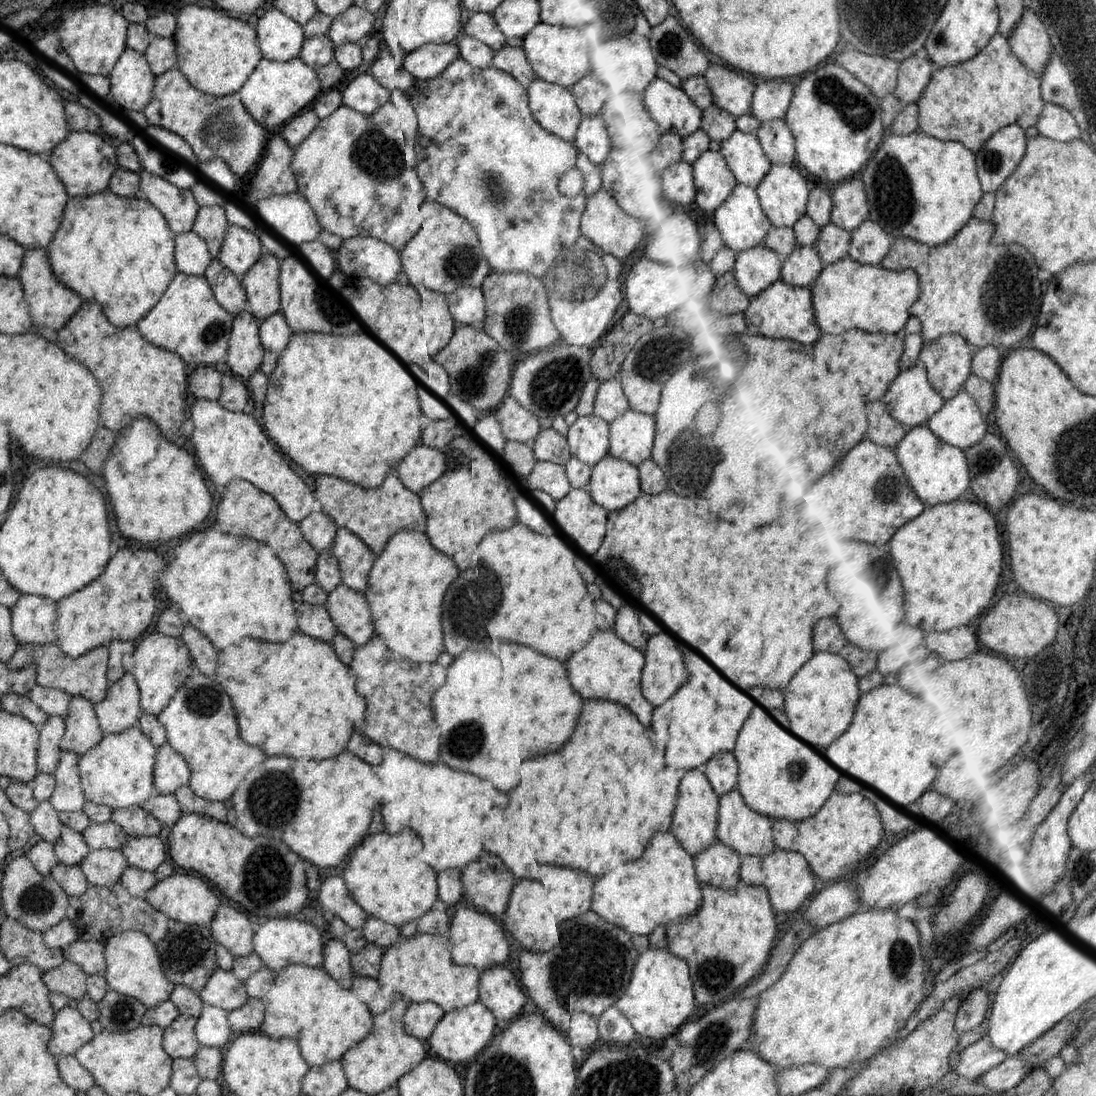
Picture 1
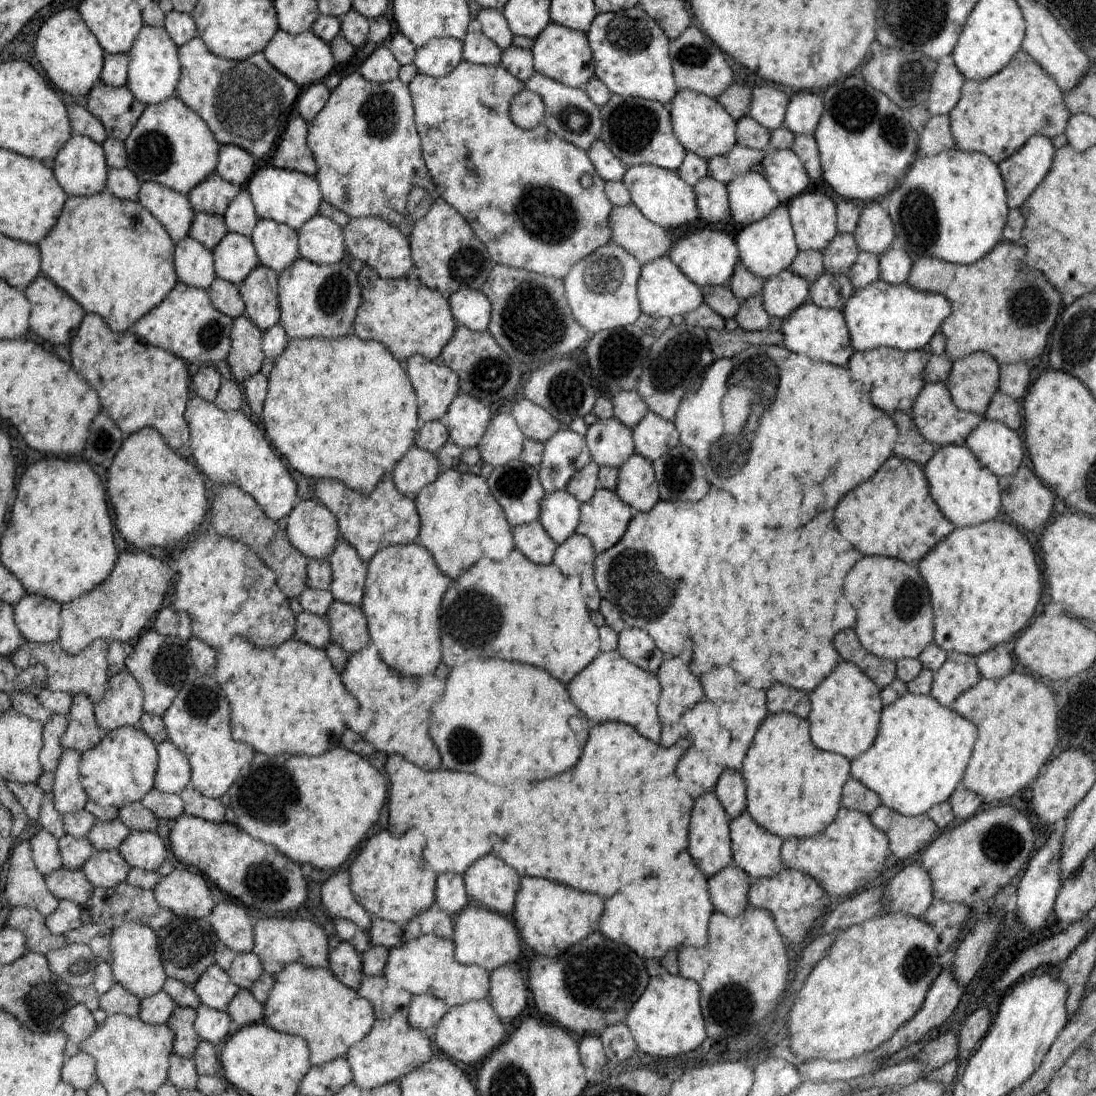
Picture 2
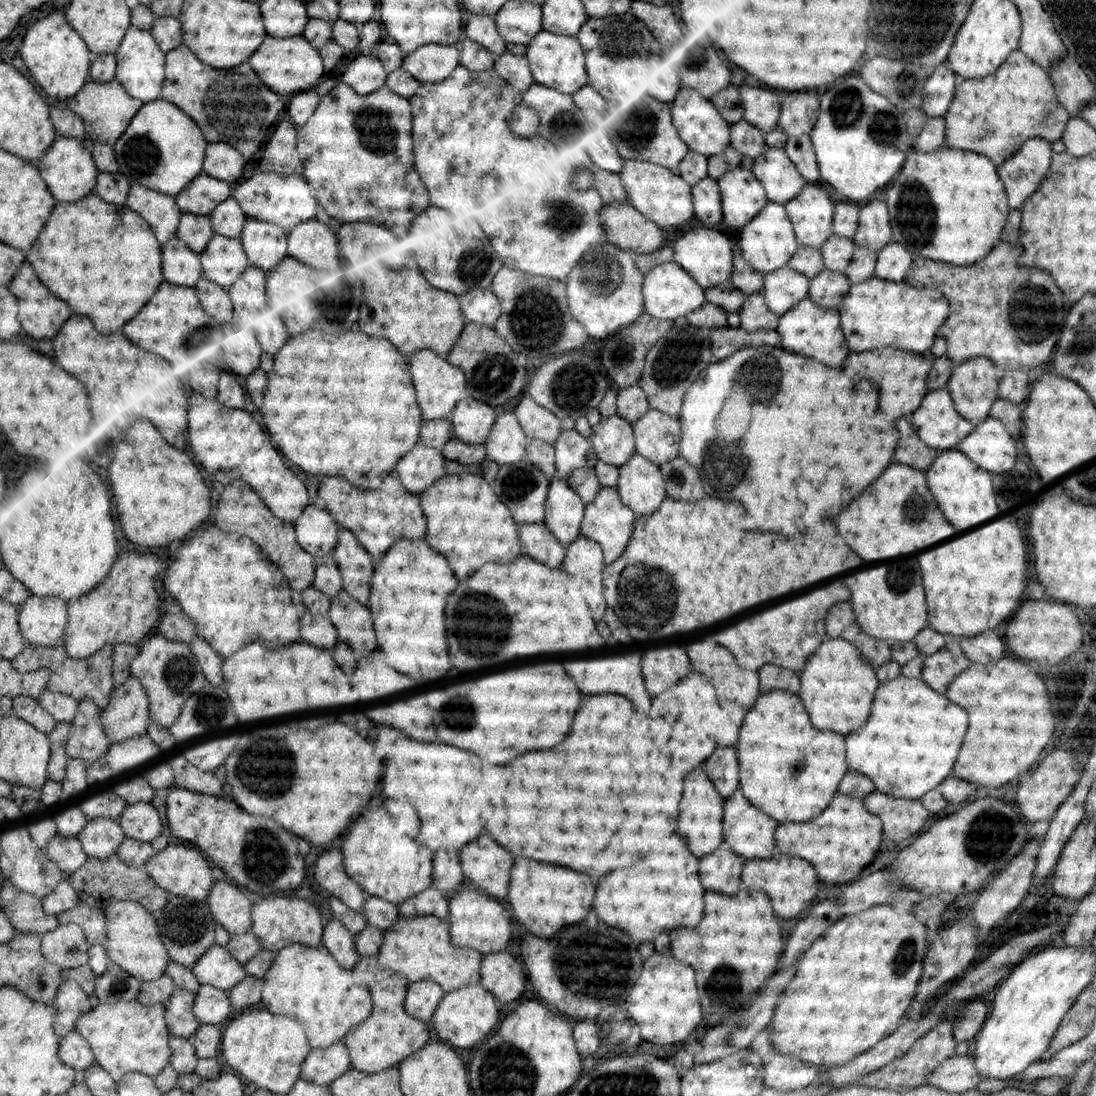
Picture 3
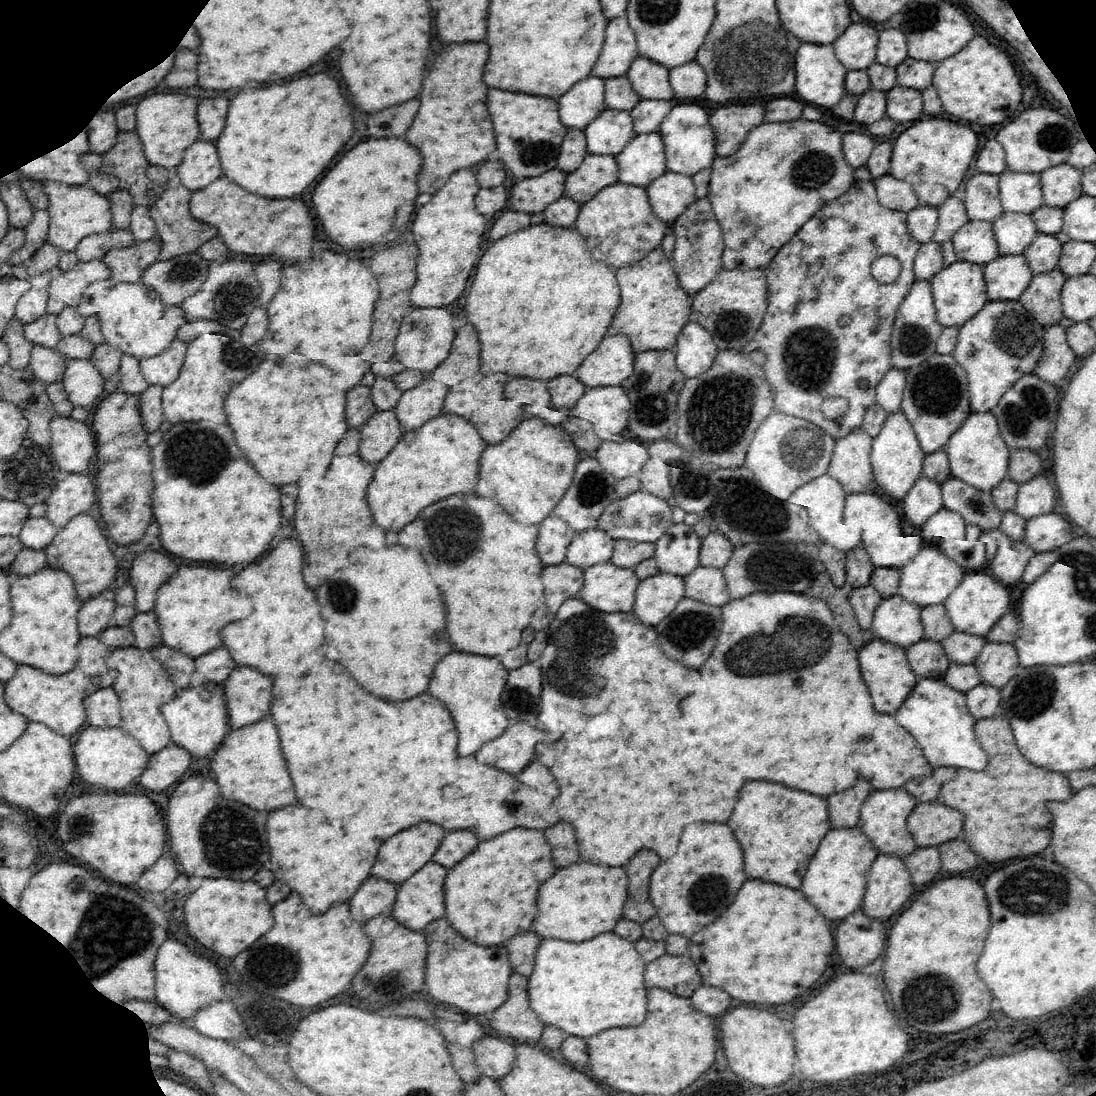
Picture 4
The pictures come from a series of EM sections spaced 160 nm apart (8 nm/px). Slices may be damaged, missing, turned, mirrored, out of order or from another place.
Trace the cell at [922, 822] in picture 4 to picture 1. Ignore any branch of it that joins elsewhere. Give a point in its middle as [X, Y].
[949, 360]

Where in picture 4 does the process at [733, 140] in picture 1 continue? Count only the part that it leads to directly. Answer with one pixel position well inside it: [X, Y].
[1008, 567]

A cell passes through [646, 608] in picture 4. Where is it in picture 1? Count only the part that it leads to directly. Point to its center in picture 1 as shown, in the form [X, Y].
[613, 483]

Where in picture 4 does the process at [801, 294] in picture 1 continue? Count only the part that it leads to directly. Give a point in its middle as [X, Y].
[884, 669]

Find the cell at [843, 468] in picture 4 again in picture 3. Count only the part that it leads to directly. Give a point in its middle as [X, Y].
[625, 228]

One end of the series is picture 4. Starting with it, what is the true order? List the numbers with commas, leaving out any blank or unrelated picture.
4, 2, 3, 1

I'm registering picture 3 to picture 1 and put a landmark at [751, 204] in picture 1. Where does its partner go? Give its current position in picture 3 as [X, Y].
[767, 219]

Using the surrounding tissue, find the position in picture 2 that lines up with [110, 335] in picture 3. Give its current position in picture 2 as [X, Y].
[115, 328]

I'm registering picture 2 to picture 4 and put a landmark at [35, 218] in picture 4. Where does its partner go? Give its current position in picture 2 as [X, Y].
[0, 791]

